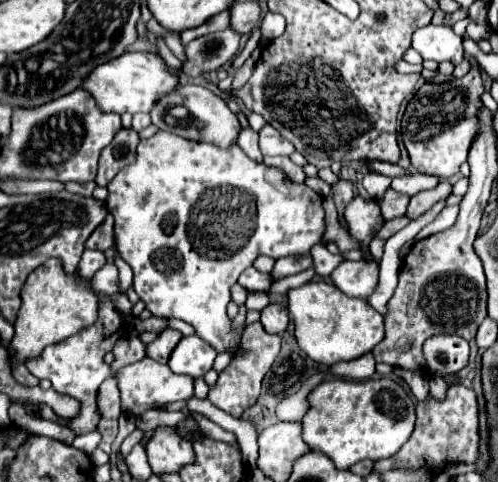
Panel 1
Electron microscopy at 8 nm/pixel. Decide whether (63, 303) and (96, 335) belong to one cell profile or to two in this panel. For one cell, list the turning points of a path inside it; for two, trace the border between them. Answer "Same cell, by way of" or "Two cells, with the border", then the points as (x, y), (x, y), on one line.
Two cells, with the border (26, 364), (28, 361), (41, 356), (47, 346), (58, 344), (71, 336), (79, 335), (85, 328), (96, 324), (99, 301)

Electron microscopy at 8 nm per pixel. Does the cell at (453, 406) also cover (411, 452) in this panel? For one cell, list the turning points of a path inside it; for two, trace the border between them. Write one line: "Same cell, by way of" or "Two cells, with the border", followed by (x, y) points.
Same cell, by way of (442, 411), (434, 442)

